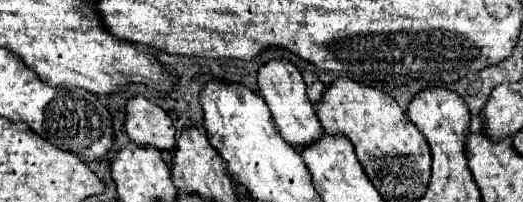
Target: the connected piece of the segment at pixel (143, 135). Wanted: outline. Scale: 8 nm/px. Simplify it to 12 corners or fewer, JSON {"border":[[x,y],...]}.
{"border":[[142,94],[126,102],[136,144],[174,148],[172,118]]}

